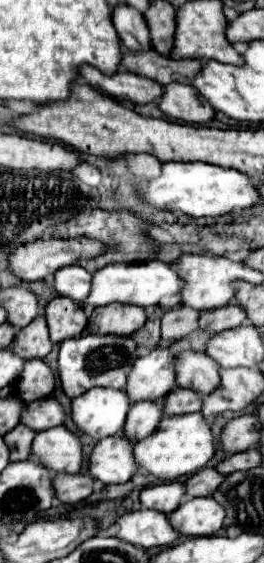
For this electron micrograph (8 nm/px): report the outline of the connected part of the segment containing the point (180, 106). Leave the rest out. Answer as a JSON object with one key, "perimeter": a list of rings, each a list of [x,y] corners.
{"perimeter":[[[184,83],[166,85],[164,95],[158,101],[158,109],[184,123],[204,123],[214,115],[214,109],[198,95],[198,91]]]}

